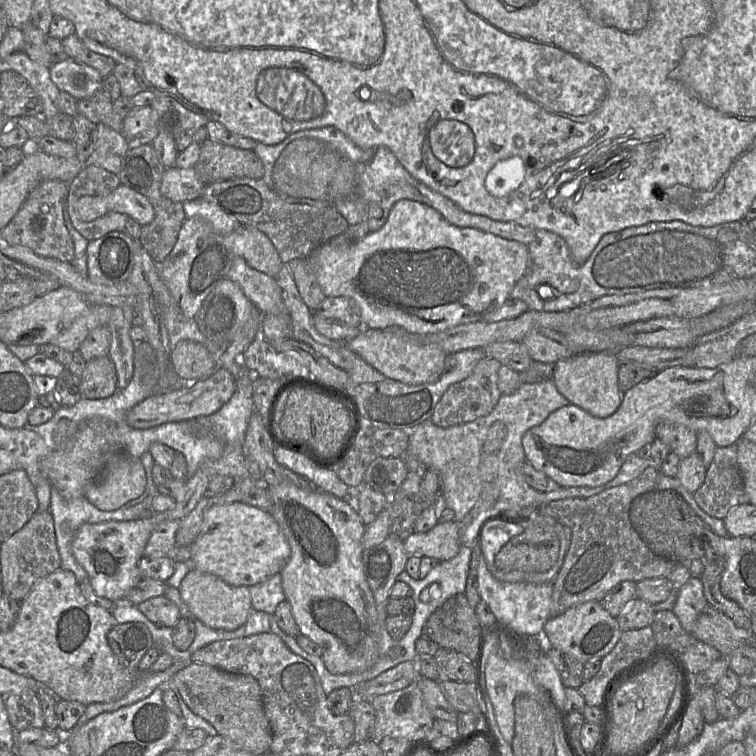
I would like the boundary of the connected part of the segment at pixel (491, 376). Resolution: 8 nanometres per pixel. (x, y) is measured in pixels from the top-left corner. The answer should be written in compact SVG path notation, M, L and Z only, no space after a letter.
M493 358L480 360L467 378L452 384L445 391L434 409L431 422L438 427L447 428L472 422L491 413L502 395L498 388L498 371L501 366Z

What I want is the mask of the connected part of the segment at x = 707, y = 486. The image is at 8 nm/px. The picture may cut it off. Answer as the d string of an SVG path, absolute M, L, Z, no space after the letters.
M735 444L716 448L705 479L693 496L705 513L718 519L723 519L732 507L750 503Z

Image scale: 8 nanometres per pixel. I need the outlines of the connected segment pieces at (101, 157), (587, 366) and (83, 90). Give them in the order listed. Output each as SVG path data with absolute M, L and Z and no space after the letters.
M99 122L96 124L94 148L86 164L118 174L129 149L130 145L121 132Z
M584 353L572 355L556 362L553 380L558 391L569 401L593 416L605 418L612 415L621 405L622 392L618 386L620 366L614 353Z
M75 58L54 63L50 68L53 83L77 100L89 100L103 90L104 77L95 68Z

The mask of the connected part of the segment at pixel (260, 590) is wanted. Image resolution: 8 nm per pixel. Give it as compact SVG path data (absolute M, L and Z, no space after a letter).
M277 573L267 580L248 587L252 609L274 614L279 603L286 600L282 578Z

